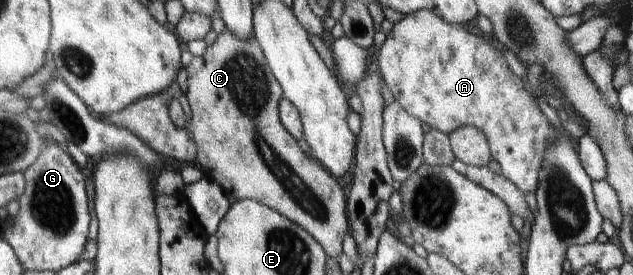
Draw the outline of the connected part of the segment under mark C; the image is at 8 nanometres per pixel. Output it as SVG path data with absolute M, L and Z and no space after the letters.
M224 29L217 34L214 44L211 44L204 54L200 57L193 57L192 62L190 62L188 66L185 66L185 68L186 72L188 72L188 87L186 95L191 110L190 122L186 122L182 108L177 101L171 102L171 105L169 106L169 115L174 121L174 124L177 124L178 128L188 128L188 132L192 134L194 144L196 144L196 158L200 163L204 176L213 180L215 183L218 183L224 189L227 197L230 198L230 196L232 196L236 202L246 199L256 200L258 204L263 204L264 206L270 208L270 210L279 212L282 216L284 216L284 218L288 218L290 222L298 224L298 226L304 228L308 234L311 234L316 239L316 242L322 246L324 252L328 255L328 258L338 259L343 253L342 240L344 240L344 236L349 233L350 229L346 208L347 199L344 195L344 190L334 179L335 176L332 176L314 158L303 152L300 147L298 147L298 144L296 143L297 140L286 130L286 128L284 128L284 126L282 126L282 122L280 122L280 118L278 116L278 105L283 99L283 90L274 74L272 74L272 70L268 66L268 62L262 52L262 49L260 48L260 45L254 37L254 34L250 34L250 38L246 38L246 40L244 40L244 38L238 38L236 34L232 34L230 30Z

